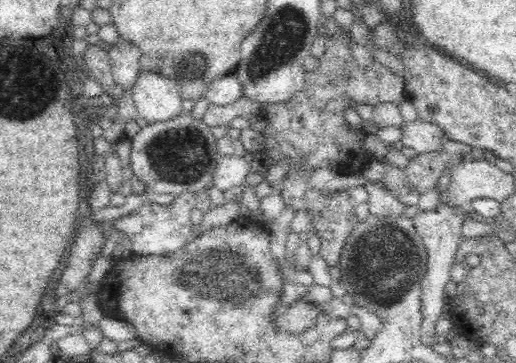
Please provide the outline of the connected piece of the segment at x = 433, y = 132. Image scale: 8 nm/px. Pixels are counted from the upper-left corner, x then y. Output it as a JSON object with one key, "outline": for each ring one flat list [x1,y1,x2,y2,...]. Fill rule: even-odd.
{"outline":[[418,119,405,122,401,127,403,127,401,143,414,149,417,156,440,152,444,142,447,141,444,132,435,123]]}

